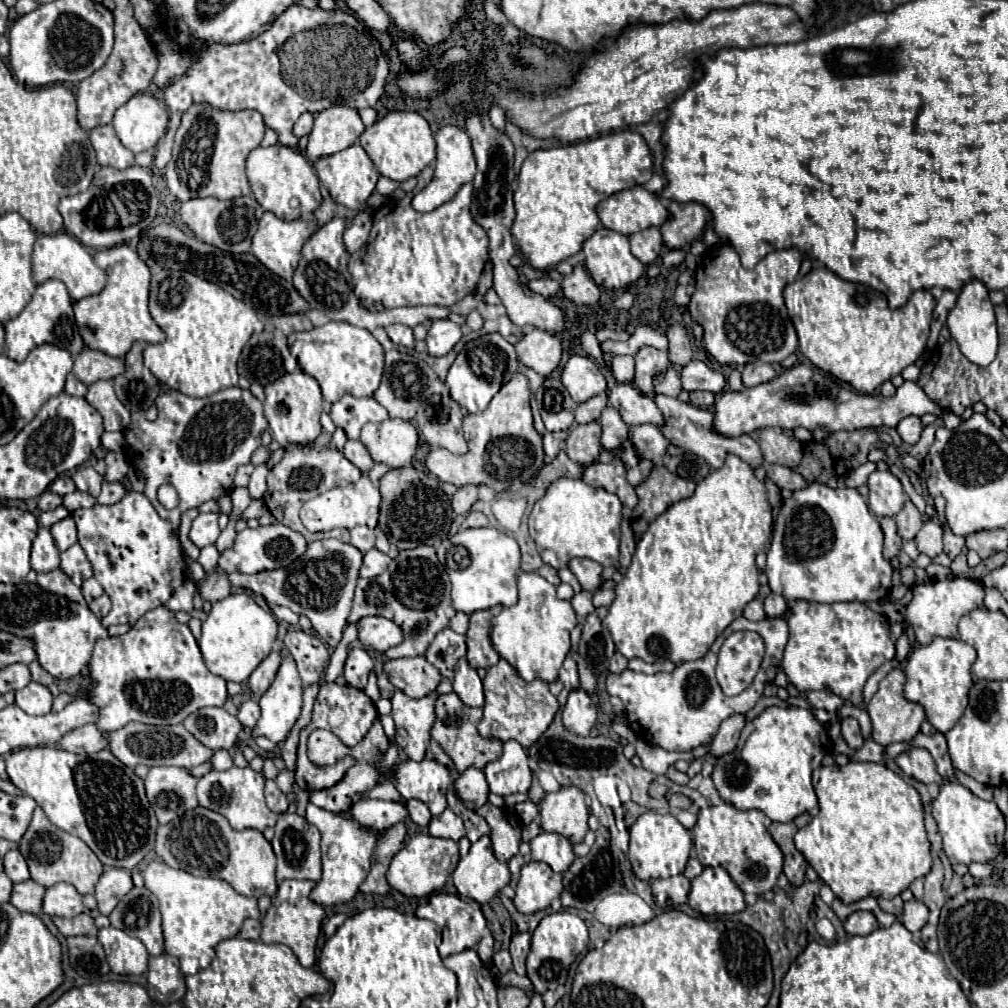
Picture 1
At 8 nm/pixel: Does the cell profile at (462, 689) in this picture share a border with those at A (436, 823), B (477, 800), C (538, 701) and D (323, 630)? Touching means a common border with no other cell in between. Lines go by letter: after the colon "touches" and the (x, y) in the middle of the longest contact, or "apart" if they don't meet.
A: apart
B: apart
C: touches (483, 693)
D: apart

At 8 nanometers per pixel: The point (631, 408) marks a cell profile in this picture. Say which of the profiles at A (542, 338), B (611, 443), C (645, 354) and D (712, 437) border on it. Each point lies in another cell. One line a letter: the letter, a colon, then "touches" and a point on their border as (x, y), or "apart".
A: apart
B: touches (620, 414)
C: touches (641, 390)
D: touches (658, 410)

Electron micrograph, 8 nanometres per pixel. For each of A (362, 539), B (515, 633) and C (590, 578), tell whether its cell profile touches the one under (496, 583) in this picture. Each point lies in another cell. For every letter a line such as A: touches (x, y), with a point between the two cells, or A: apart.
A: apart
B: touches (517, 591)
C: apart

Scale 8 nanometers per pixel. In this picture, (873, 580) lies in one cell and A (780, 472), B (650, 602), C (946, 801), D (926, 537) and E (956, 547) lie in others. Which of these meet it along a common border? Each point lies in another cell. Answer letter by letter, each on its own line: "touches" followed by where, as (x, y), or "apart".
A: touches (801, 487)
B: touches (771, 532)
C: apart
D: apart
E: apart

